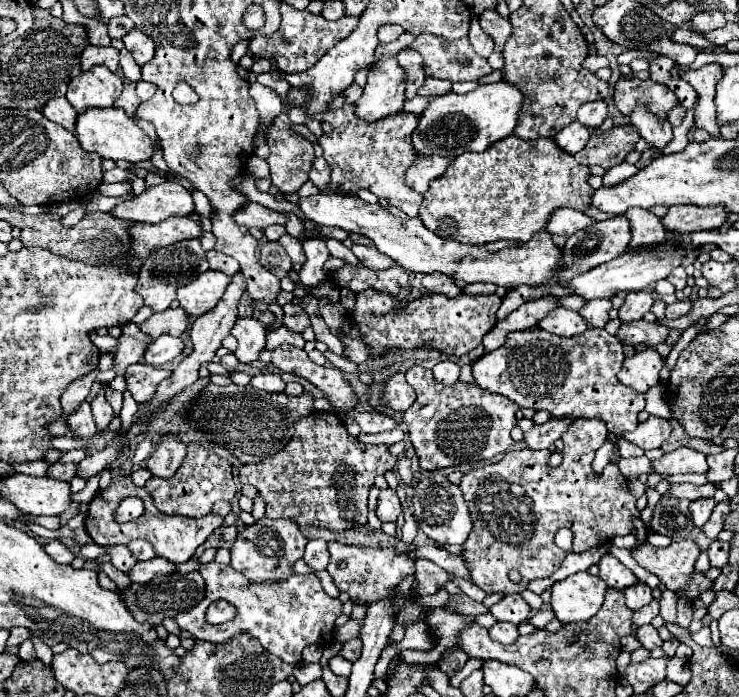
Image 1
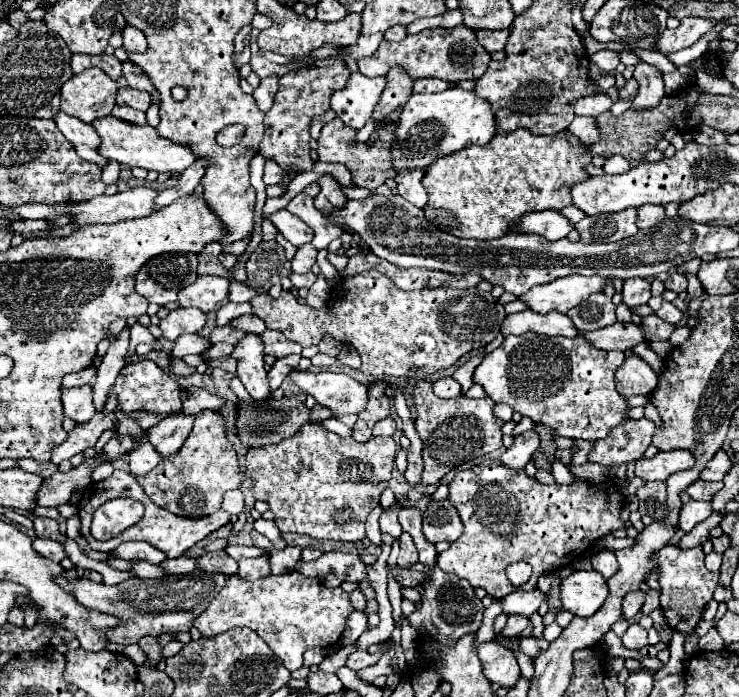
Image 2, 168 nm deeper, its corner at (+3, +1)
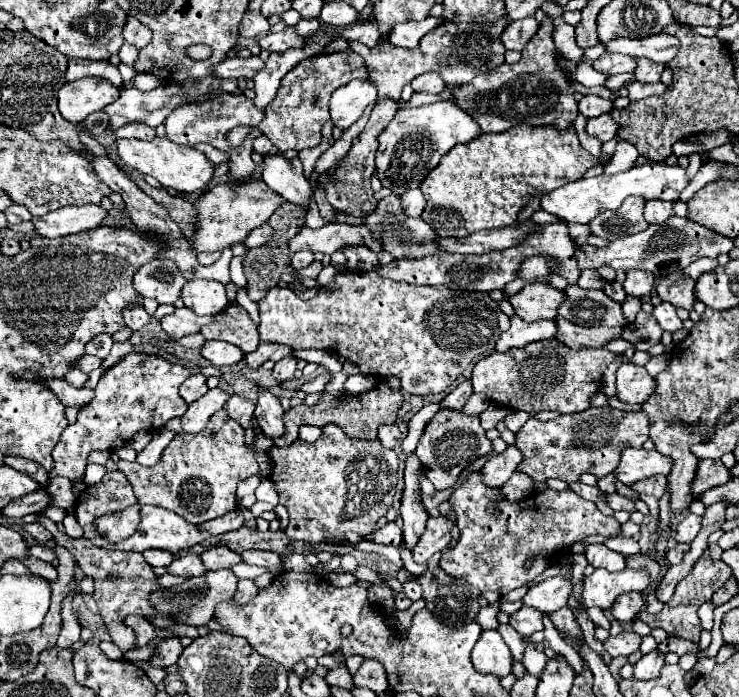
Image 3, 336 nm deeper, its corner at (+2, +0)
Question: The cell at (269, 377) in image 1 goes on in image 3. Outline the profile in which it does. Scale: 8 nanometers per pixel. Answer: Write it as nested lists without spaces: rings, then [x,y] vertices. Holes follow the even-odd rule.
[[[285,357],[285,359],[281,359],[281,361],[275,363],[275,367],[273,367],[273,377],[275,377],[279,383],[289,381],[289,379],[293,379],[295,369],[297,369],[297,359],[295,359],[295,357]]]

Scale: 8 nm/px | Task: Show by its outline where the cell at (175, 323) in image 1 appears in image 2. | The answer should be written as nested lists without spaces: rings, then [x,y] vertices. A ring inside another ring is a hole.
[[[176,308],[168,312],[164,320],[160,320],[162,336],[166,340],[176,340],[182,334],[200,332],[206,326],[208,316],[202,314],[198,308]]]

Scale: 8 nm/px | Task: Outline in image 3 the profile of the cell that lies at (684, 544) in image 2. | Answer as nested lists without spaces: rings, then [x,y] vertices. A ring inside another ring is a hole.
[[[675,543],[675,545],[671,545],[671,549],[667,551],[667,561],[671,563],[671,565],[677,565],[679,561],[683,561],[683,557],[685,557],[685,553],[691,549],[691,545],[689,543]]]

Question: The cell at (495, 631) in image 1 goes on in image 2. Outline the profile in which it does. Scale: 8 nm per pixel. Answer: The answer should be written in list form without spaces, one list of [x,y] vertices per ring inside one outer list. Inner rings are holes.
[[[508,616],[508,624],[506,624],[506,628],[502,630],[502,634],[504,636],[520,636],[522,634],[522,630],[526,628],[530,624],[530,620],[526,618],[526,616]]]

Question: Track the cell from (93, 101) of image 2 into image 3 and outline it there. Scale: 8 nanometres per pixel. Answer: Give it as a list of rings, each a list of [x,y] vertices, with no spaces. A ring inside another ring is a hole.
[[[83,77],[69,81],[59,89],[59,111],[67,121],[79,123],[93,111],[117,101],[117,97],[119,87],[111,85],[109,81],[99,77]]]

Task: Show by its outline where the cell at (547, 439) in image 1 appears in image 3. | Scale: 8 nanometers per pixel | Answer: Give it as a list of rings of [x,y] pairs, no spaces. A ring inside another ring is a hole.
[[[511,445],[507,447],[503,453],[499,455],[493,455],[485,465],[483,465],[483,477],[485,477],[485,483],[487,485],[497,485],[497,487],[503,487],[511,475],[515,473],[517,465],[523,461],[523,453]]]

